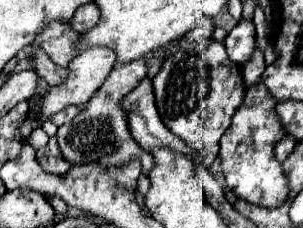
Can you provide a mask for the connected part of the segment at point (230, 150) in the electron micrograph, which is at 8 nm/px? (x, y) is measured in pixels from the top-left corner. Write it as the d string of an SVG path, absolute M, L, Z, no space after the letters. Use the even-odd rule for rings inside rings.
M259 82L257 86L247 90L241 108L237 108L231 126L225 130L221 138L219 158L229 190L233 190L239 198L249 200L251 204L257 206L265 208L281 206L287 194L287 180L281 164L273 156L273 148L281 138L283 132L281 124L277 124L275 104L273 100L269 100L269 92L265 92L265 86Z

